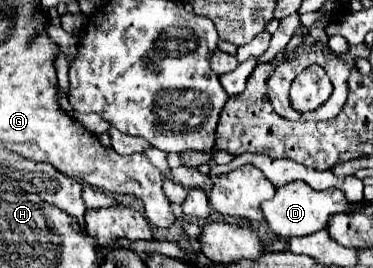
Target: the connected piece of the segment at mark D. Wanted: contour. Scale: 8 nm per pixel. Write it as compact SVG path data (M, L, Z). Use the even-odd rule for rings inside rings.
M293 180L293 182L287 182L285 186L279 186L275 192L275 198L263 202L261 210L263 210L263 216L269 224L269 228L277 236L293 238L293 236L307 236L317 230L323 230L327 226L327 220L331 214L349 210L349 202L345 200L341 190L329 188L329 190L319 192L301 180Z

